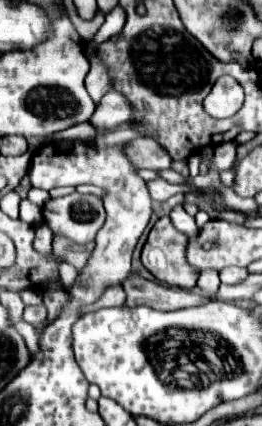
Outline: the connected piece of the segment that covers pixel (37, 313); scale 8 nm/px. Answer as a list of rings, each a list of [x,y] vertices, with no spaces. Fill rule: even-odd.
[[[37,305],[37,307],[25,307],[23,321],[27,321],[27,323],[43,323],[45,319],[47,319],[47,309],[45,309],[45,305]]]

